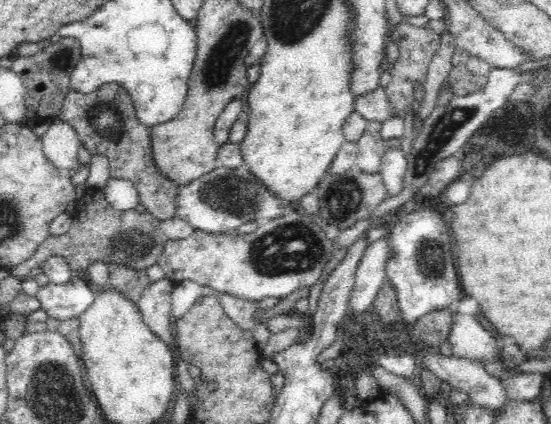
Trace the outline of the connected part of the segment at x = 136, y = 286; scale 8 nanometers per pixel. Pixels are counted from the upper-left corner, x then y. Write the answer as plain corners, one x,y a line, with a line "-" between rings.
107,263
108,286
115,287
136,305
143,290
151,283
145,270
137,271
124,265

